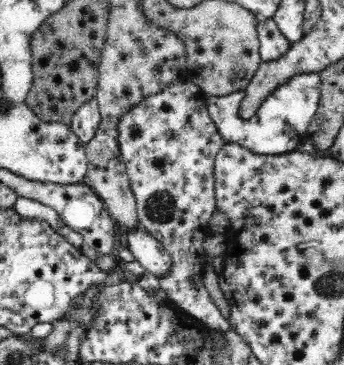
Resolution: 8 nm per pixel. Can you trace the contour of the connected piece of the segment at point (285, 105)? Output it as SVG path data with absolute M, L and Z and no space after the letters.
M305 73L294 76L270 94L251 115L243 115L244 98L244 90L223 95L210 95L208 98L210 115L214 117L224 140L242 141L247 148L253 149L256 153L289 153L305 136L311 120L315 118L317 106L319 106L319 75Z

